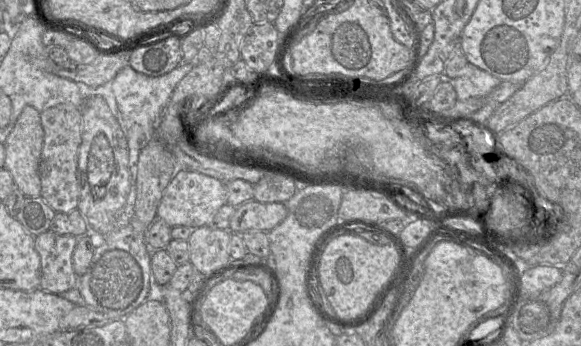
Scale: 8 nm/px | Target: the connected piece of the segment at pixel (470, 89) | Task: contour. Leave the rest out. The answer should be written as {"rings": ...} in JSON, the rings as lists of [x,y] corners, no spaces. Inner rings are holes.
{"rings":[[[468,62],[459,71],[458,76],[452,79],[452,84],[458,99],[468,99],[488,94],[500,81],[494,75]]]}

